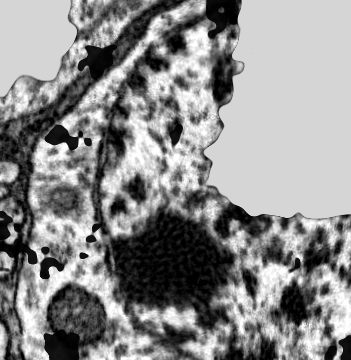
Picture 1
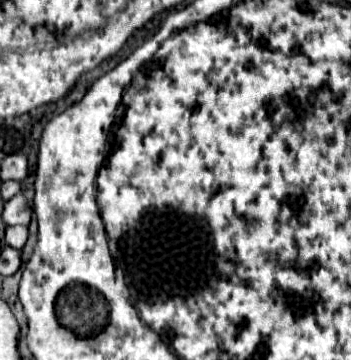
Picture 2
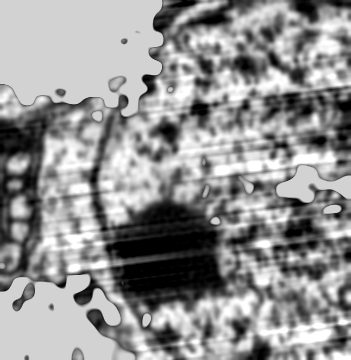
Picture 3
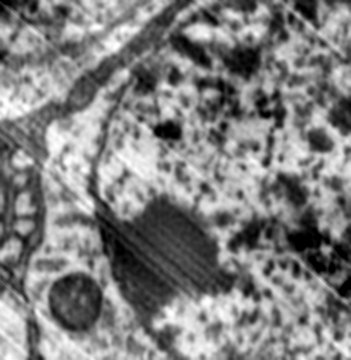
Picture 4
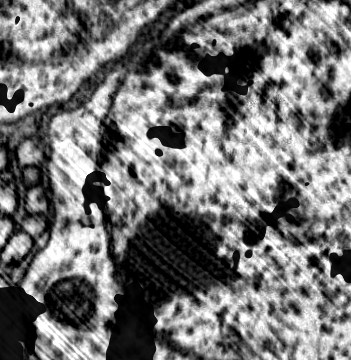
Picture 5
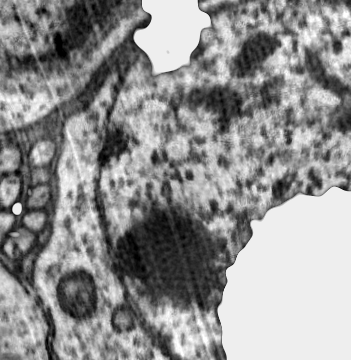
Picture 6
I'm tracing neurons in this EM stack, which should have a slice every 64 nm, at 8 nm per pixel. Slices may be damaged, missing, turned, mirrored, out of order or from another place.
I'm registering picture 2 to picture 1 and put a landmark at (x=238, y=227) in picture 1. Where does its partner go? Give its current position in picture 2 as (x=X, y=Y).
(x=239, y=232)

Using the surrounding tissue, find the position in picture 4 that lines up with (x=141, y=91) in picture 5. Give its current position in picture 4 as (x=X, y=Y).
(x=145, y=91)

